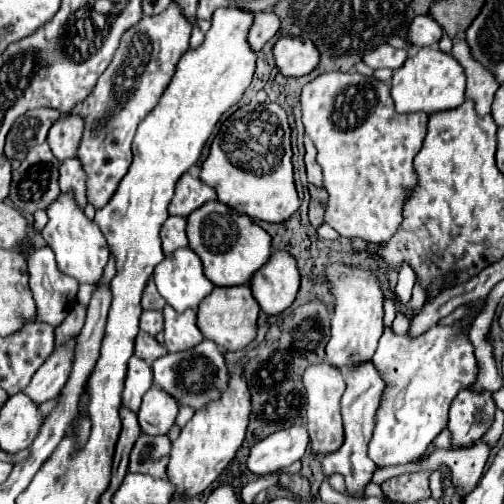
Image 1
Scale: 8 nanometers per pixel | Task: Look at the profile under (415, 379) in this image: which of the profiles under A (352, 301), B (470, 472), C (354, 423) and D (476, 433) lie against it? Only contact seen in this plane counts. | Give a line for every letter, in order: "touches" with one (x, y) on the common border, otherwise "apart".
A: touches (377, 344)
B: touches (397, 464)
C: touches (374, 413)
D: touches (452, 401)

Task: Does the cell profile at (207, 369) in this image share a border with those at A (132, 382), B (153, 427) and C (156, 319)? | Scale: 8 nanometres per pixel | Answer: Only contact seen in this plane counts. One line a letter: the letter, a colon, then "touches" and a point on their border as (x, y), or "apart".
A: touches (152, 374)
B: touches (167, 393)
C: apart

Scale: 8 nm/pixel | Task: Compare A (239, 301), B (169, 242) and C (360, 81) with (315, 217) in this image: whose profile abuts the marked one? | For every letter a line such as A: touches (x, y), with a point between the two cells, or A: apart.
A: apart
B: apart
C: touches (326, 203)

